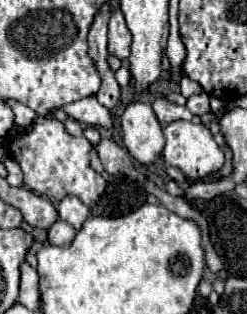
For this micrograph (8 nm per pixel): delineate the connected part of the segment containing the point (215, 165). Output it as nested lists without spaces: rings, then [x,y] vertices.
[[[177,120],[171,122],[167,128],[163,128],[165,134],[165,148],[163,148],[163,160],[175,168],[179,168],[189,180],[201,180],[213,172],[217,172],[223,166],[223,152],[213,140],[209,128],[201,122],[185,122]]]

